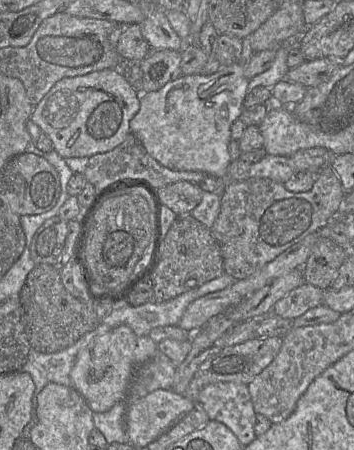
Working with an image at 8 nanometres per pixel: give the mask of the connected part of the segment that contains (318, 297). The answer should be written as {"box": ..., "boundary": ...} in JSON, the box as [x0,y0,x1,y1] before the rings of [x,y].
{"box":[271,283,324,319],"boundary":[[[303,283],[278,300],[271,313],[285,319],[295,319],[310,308],[323,305],[324,290],[308,283]]]}

